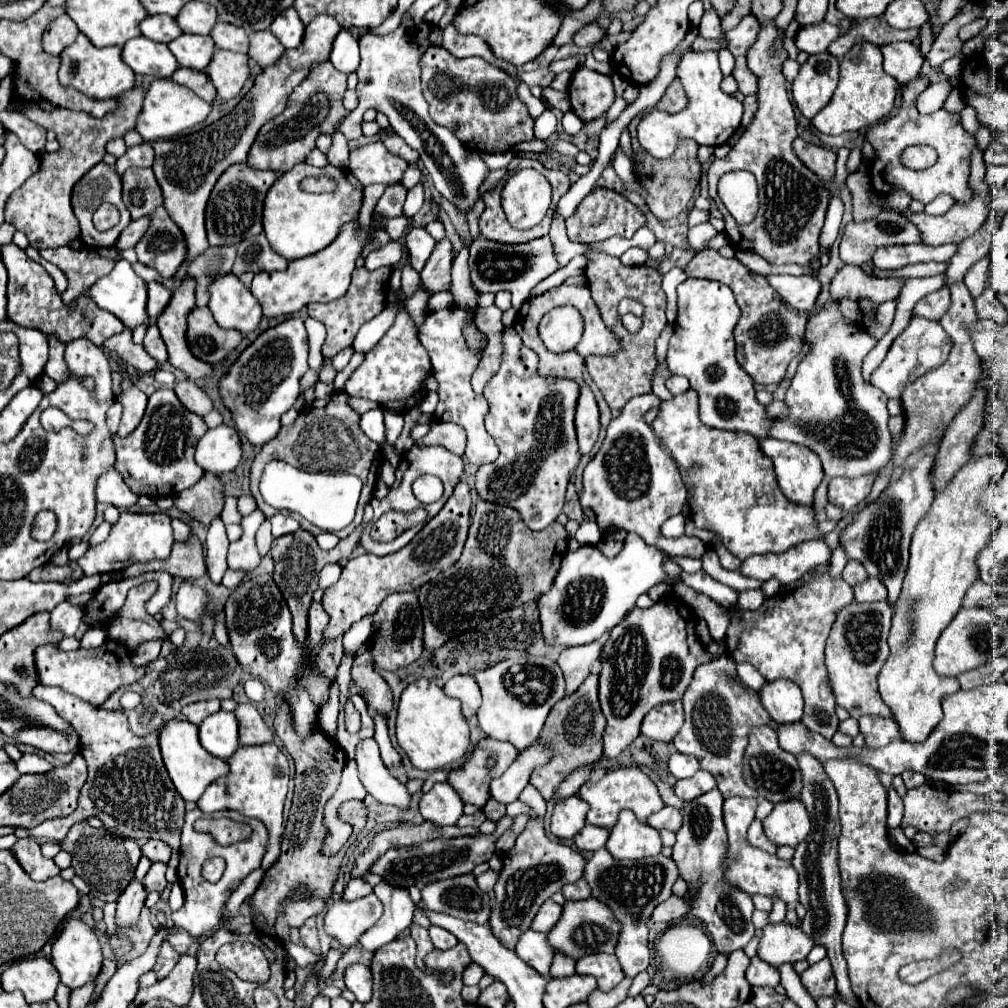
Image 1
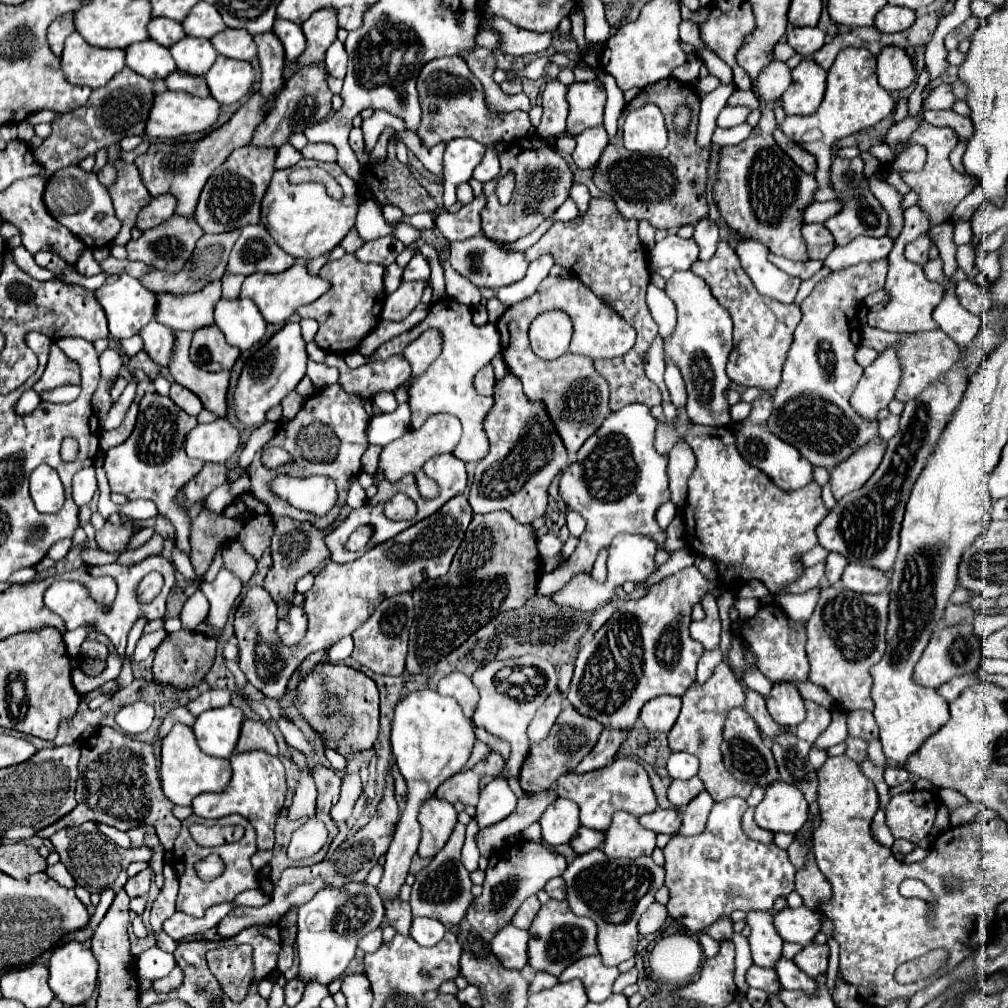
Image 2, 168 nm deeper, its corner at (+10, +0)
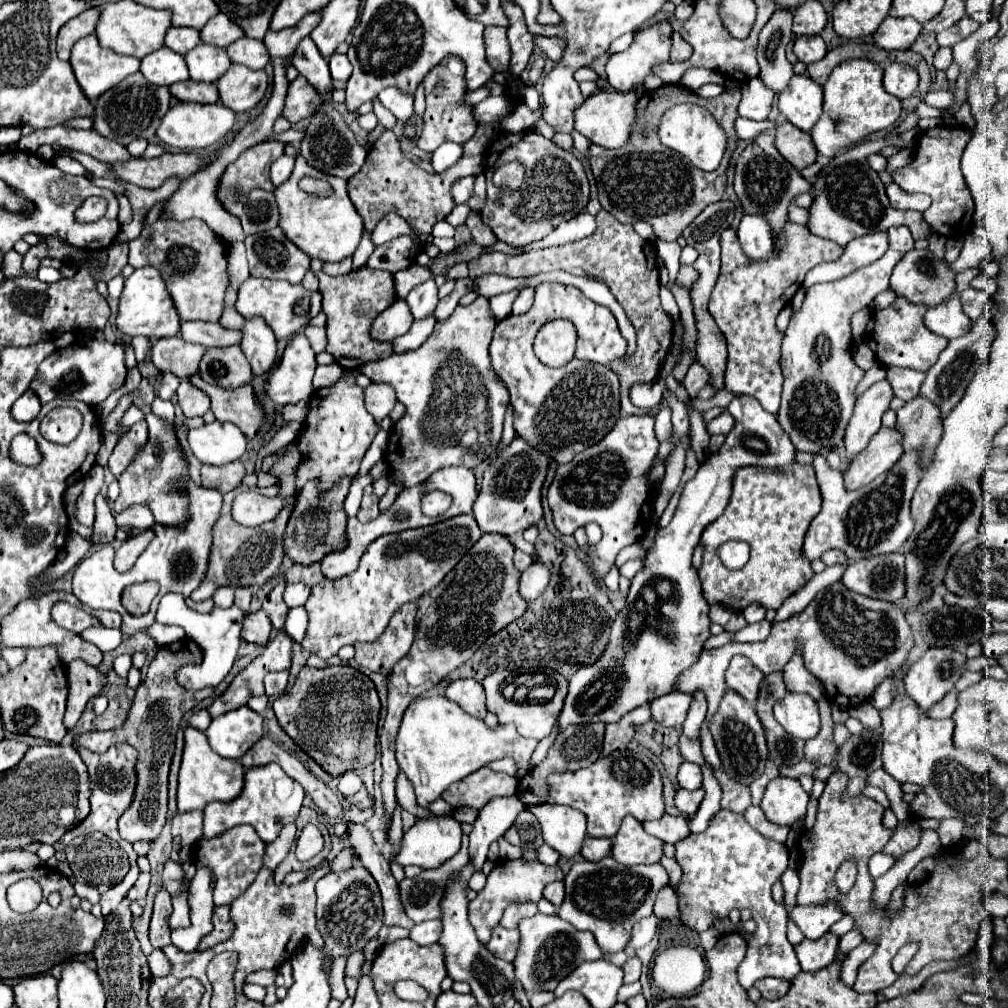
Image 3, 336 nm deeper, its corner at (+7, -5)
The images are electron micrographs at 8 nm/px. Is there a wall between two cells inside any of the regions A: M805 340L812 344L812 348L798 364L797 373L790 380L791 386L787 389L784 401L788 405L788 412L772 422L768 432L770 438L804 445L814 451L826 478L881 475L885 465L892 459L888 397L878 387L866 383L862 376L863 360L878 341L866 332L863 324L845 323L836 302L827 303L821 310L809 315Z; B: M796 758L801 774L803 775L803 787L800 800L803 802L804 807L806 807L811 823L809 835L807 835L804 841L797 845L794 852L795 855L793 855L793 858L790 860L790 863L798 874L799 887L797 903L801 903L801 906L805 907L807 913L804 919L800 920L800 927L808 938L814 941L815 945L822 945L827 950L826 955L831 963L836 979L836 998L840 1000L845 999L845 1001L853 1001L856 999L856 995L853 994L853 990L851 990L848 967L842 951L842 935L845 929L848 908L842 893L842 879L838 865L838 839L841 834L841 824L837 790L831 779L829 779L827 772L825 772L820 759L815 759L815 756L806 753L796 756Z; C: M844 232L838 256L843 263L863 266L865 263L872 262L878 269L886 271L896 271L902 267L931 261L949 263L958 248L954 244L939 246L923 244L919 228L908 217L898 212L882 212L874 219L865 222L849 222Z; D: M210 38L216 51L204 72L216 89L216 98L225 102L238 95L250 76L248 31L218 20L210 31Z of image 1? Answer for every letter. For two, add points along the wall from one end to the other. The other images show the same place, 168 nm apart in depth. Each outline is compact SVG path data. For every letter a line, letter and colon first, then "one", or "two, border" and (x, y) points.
A: one
B: one
C: two, border (922, 244), (910, 243), (880, 246), (872, 254), (872, 261)
D: two, border (216, 49), (223, 48), (246, 54)

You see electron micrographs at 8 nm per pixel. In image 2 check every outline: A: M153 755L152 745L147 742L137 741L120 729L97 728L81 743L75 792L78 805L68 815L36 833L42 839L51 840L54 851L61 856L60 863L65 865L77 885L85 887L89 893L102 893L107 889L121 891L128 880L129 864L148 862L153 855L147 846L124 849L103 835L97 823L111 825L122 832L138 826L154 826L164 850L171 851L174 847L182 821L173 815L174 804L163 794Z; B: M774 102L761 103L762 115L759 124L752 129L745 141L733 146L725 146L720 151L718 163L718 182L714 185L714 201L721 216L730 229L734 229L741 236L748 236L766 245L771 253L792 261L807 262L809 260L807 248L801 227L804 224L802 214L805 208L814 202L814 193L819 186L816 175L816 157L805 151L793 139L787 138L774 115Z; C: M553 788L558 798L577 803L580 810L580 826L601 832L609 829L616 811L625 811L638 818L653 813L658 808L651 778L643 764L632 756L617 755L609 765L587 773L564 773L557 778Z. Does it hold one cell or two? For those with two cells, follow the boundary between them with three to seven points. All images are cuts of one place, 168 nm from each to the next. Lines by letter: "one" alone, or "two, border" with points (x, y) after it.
A: two, border (96, 824), (93, 821), (86, 821), (80, 825), (61, 828), (50, 838)
B: two, border (777, 128), (771, 133), (776, 144), (797, 165), (811, 174)
C: one

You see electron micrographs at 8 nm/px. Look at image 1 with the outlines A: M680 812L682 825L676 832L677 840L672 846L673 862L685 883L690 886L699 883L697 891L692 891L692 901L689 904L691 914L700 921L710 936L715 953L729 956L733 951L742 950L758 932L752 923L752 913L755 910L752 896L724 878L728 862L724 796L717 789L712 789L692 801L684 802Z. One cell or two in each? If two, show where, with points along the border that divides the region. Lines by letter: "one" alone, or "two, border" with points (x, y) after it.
A: one

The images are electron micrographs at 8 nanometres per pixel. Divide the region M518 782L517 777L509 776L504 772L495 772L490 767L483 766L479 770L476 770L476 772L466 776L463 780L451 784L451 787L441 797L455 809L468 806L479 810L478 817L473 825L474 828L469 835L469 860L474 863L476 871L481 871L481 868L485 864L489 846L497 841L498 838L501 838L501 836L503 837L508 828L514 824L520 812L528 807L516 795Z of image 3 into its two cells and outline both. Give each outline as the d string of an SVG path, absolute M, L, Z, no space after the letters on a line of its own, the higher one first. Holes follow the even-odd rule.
M483 766L463 780L451 784L441 798L455 809L468 806L479 810L492 797L516 794L518 782L517 777Z
M511 794L492 797L479 809L474 828L469 835L469 860L474 863L476 871L481 871L485 864L489 846L504 836L520 812L527 807L520 801L518 795Z

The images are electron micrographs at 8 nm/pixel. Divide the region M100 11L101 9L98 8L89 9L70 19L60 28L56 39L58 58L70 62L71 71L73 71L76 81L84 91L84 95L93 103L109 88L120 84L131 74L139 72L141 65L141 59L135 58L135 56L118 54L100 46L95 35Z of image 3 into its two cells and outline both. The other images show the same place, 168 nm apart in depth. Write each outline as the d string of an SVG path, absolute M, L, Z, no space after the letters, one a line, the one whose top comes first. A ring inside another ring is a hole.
M93 8L82 12L64 24L57 34L57 56L60 60L69 61L71 50L84 36L95 33L101 9Z
M95 33L84 36L74 44L69 62L71 71L73 71L80 88L84 91L84 95L93 103L109 88L120 84L131 74L139 72L141 65L141 59L135 58L135 56L118 54L100 46Z

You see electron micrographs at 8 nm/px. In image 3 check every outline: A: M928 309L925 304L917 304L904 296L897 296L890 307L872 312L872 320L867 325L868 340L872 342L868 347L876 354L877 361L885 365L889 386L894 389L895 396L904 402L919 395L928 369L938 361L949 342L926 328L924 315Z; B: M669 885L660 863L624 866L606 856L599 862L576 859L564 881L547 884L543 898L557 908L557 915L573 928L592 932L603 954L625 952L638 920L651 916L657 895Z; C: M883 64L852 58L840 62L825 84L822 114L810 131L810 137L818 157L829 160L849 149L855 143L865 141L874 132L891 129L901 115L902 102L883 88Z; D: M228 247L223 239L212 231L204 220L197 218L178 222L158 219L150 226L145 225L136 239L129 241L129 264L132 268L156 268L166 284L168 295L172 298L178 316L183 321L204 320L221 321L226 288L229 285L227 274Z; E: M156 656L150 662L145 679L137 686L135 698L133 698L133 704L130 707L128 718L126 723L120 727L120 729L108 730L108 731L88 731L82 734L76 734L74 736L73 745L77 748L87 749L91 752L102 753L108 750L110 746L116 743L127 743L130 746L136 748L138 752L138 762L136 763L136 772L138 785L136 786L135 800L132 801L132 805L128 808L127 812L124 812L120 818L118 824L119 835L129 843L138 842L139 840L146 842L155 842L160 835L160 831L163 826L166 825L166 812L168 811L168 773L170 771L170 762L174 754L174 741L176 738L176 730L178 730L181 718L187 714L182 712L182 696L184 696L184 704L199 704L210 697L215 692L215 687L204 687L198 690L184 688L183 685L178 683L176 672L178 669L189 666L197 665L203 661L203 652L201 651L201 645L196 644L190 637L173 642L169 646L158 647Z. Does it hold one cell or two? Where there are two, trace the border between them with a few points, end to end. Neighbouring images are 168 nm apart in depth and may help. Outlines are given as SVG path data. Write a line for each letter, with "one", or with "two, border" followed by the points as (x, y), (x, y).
A: two, border (886, 367), (889, 365), (902, 365), (926, 371)
B: two, border (564, 881), (564, 898), (558, 909)
C: one
D: one
E: one

